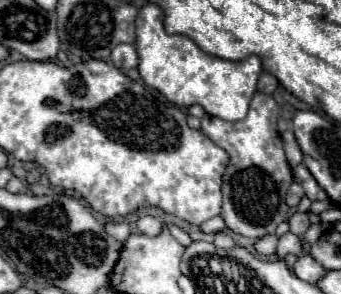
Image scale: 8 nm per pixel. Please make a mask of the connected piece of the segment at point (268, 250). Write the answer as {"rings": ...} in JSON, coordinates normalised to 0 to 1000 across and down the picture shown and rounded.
{"rings":[[[777,796],[771,810],[760,810],[760,816],[748,823],[754,864],[765,864],[765,871],[795,871],[795,864],[806,864],[812,816],[818,816],[812,796]]]}

